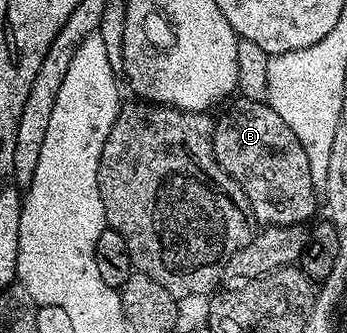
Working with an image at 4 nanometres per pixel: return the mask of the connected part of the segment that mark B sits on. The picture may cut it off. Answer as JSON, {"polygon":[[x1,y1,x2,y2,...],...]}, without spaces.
{"polygon":[[242,97,236,100,223,116,215,119,215,131,211,135,213,149,221,169,225,169,225,173,229,173,229,177,241,185,245,197,249,197,256,224,263,227,294,227,306,224,306,219,314,220,317,188,311,176,307,151,303,143,297,141,297,133,285,125,283,118,266,101]]}

